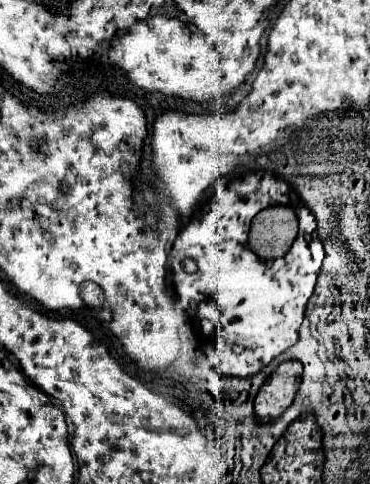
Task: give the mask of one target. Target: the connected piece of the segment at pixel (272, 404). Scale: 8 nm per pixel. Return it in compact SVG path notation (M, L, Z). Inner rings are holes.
M283 362L269 380L261 386L257 398L255 398L255 416L259 424L267 426L283 414L291 402L295 400L297 386L301 382L303 366L301 362Z

